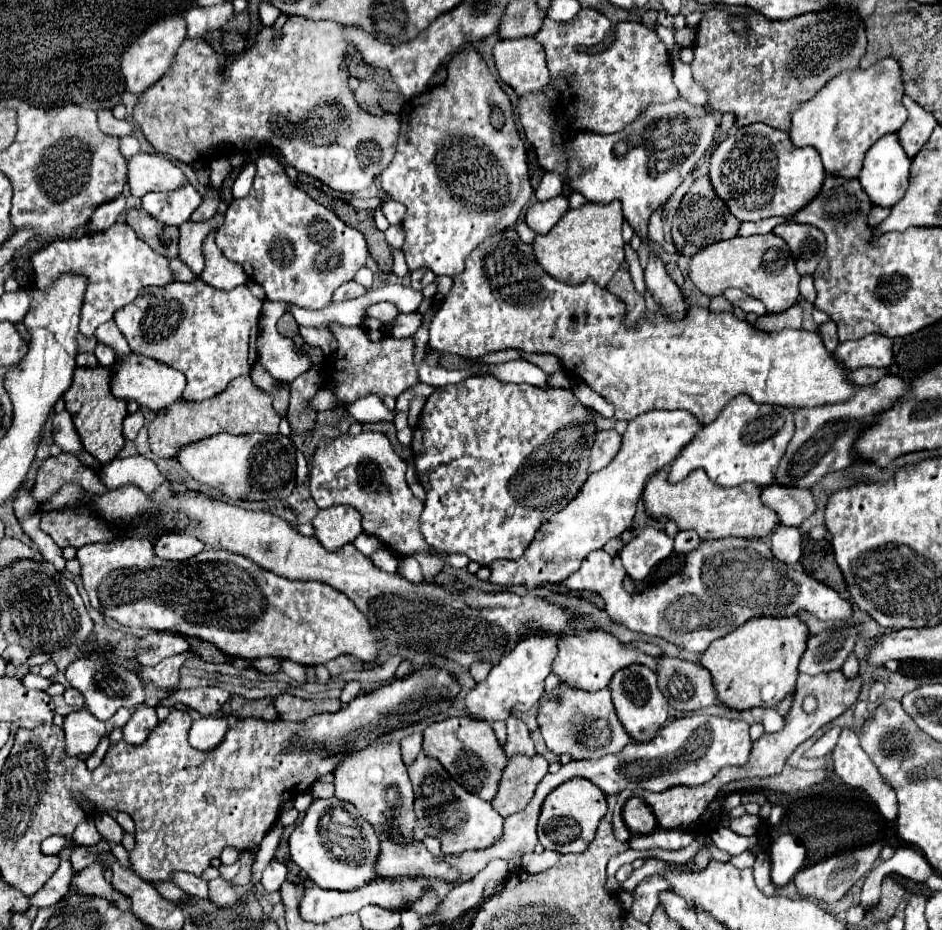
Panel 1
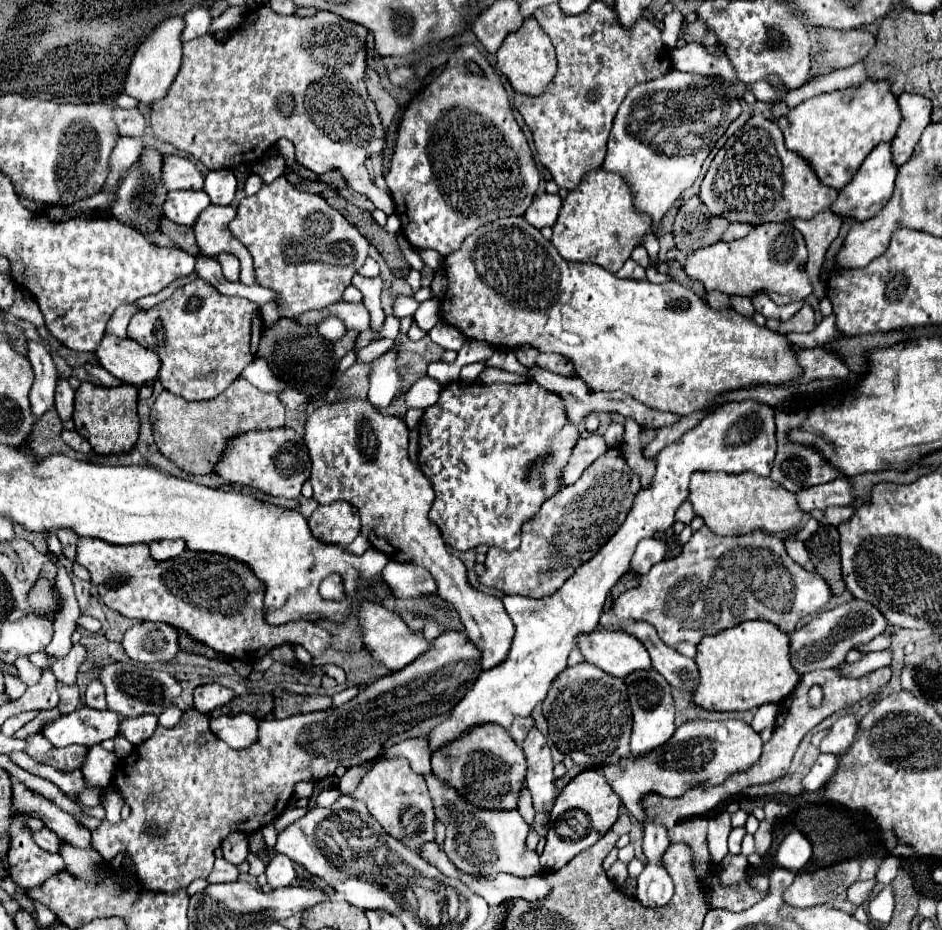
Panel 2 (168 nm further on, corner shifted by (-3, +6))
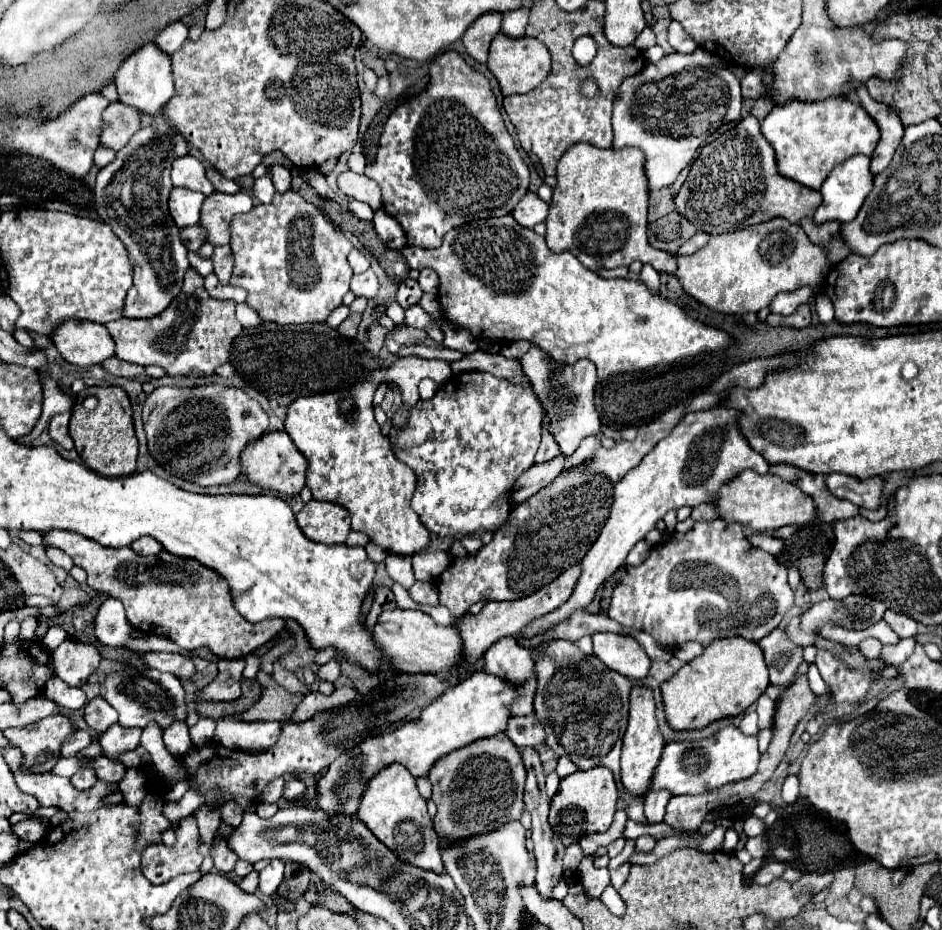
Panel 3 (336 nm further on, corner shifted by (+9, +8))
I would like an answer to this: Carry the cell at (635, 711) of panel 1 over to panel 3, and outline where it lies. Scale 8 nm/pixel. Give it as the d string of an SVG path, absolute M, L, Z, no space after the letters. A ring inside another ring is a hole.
M634 687L630 693L630 721L628 729L624 735L624 745L622 745L622 771L620 771L620 781L622 787L634 795L634 797L644 797L652 785L652 777L656 771L656 765L662 757L664 749L664 739L660 735L658 723L656 723L656 707L654 707L654 695L646 687Z

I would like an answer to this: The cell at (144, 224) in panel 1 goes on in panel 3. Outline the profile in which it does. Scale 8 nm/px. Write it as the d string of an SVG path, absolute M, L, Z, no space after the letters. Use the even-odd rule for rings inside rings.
M194 225L194 227L186 227L186 229L182 229L182 239L184 239L184 243L188 245L188 249L190 251L194 251L194 253L198 253L198 249L206 243L206 231L200 227L200 225Z

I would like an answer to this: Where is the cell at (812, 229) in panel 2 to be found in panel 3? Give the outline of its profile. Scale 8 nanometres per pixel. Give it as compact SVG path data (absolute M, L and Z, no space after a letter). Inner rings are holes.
M806 219L806 221L800 221L800 227L806 231L806 235L810 237L814 245L820 245L826 251L830 251L832 265L838 265L850 255L850 249L846 249L846 243L842 243L842 235L840 235L842 223L840 221L830 221L826 225L814 225L812 219Z

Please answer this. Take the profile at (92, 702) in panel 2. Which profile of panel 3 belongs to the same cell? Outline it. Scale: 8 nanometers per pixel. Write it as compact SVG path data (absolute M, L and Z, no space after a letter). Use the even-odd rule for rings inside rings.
M96 697L84 707L84 721L94 731L104 733L110 725L118 723L118 713L102 697Z

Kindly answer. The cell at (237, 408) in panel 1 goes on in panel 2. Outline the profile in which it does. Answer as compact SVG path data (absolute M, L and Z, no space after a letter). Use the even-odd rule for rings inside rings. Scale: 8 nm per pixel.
M238 377L222 395L208 399L208 401L190 401L188 403L182 397L162 391L152 405L150 423L152 423L152 431L154 431L154 441L164 457L168 457L172 463L176 463L180 469L184 469L192 475L206 475L206 473L214 471L214 463L220 459L224 445L232 435L238 435L242 431L254 431L254 429L282 427L284 425L284 405L280 403L276 393L262 393L260 389L252 387L244 377Z

